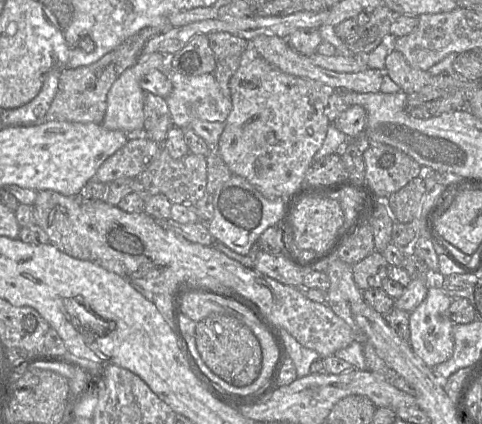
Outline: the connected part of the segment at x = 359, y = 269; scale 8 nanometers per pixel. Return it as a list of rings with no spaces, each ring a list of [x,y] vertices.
[[[374,251],[363,260],[353,264],[352,274],[357,288],[360,291],[381,288],[383,280],[387,278],[388,265],[379,251]]]

